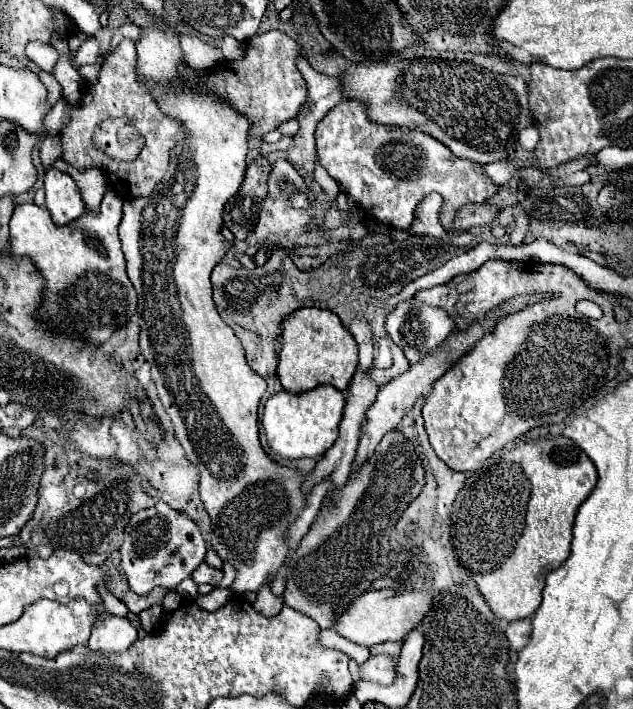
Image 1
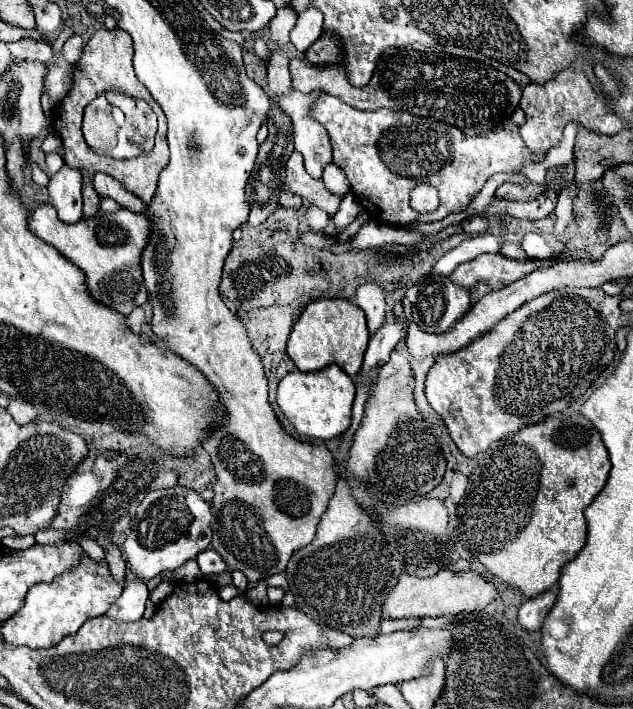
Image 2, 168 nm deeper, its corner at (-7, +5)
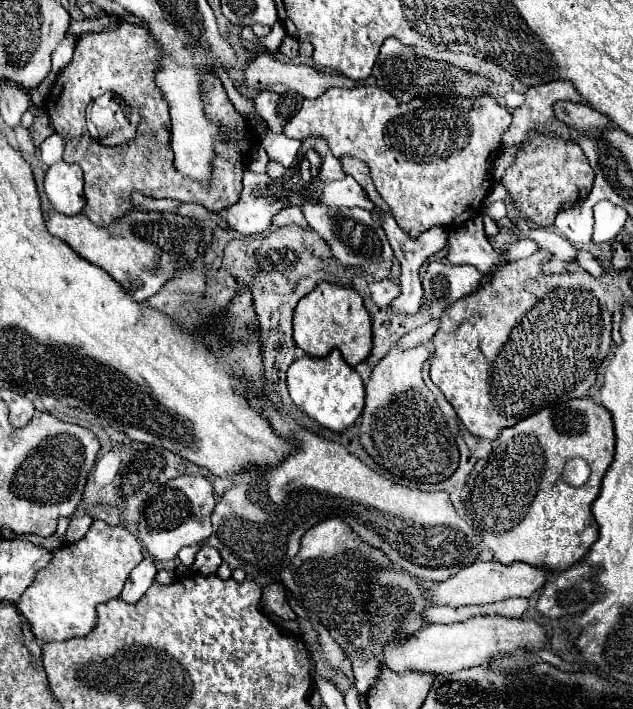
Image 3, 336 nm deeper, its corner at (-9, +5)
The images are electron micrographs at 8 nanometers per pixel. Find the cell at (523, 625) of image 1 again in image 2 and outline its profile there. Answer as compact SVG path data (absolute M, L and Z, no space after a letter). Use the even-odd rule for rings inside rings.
M555 589L543 593L543 595L527 599L519 609L519 623L527 631L539 631L543 621L545 621L545 617L551 611L551 607L555 605L555 599L557 599L557 591Z

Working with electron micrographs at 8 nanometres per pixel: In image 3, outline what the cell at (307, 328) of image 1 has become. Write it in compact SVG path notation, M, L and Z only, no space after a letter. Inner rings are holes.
M319 283L315 291L305 295L293 313L293 339L299 349L309 357L327 357L329 351L339 349L345 363L355 367L367 359L371 351L371 317L363 305L361 295L355 289L339 287L331 283Z

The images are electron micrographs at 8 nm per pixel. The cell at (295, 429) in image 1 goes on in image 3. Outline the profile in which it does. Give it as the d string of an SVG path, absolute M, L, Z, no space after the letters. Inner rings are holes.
M331 351L325 359L313 359L307 355L297 359L287 371L287 389L293 403L305 415L315 419L321 427L337 433L345 431L359 419L365 403L363 381L357 371L343 361L339 351Z

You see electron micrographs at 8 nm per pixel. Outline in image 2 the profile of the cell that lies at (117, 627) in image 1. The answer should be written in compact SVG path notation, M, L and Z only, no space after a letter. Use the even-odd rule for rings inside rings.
M133 577L125 583L119 599L109 607L107 617L115 621L139 621L145 611L145 603L149 599L149 589L145 581Z

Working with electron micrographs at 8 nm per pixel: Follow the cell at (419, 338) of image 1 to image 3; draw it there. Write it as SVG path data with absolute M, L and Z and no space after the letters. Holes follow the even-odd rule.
M431 261L421 279L425 301L433 319L441 319L441 313L455 301L471 295L479 289L485 275L469 265L449 265L443 261Z

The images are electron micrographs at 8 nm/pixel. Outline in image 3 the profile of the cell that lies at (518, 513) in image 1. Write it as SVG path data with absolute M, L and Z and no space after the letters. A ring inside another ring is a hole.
M589 397L571 399L501 431L483 461L469 463L469 455L461 453L457 471L447 479L451 503L493 551L493 561L503 565L521 561L559 573L579 563L597 541L599 527L591 515L591 503L599 495L613 455L615 435L609 411ZM573 457L585 459L591 467L589 481L579 489L561 479L563 465Z

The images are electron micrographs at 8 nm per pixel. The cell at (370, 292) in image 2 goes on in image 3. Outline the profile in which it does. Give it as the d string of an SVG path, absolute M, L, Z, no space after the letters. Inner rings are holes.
M383 279L383 281L375 281L369 285L369 299L371 299L371 305L383 309L387 305L391 305L391 301L399 295L399 287L393 285L389 279Z

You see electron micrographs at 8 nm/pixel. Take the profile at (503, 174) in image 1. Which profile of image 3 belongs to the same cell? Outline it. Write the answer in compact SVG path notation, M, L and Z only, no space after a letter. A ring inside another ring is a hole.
M559 79L559 81L545 83L545 85L529 87L529 91L525 93L525 105L513 111L513 123L511 123L509 131L505 131L505 147L523 143L525 139L529 139L529 133L531 133L531 131L537 131L537 133L549 133L549 131L551 131L553 135L557 135L557 131L555 131L557 119L555 119L555 113L553 113L553 105L555 105L557 101L585 103L585 99L579 95L579 91L575 89L575 85L573 85L571 81Z

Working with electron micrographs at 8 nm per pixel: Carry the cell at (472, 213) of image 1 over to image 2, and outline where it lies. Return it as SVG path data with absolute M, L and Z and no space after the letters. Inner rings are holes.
M503 183L495 195L501 199L509 199L509 201L529 201L529 199L535 199L537 195L541 195L545 191L545 187L547 185L535 185L535 183L527 183L527 185Z

